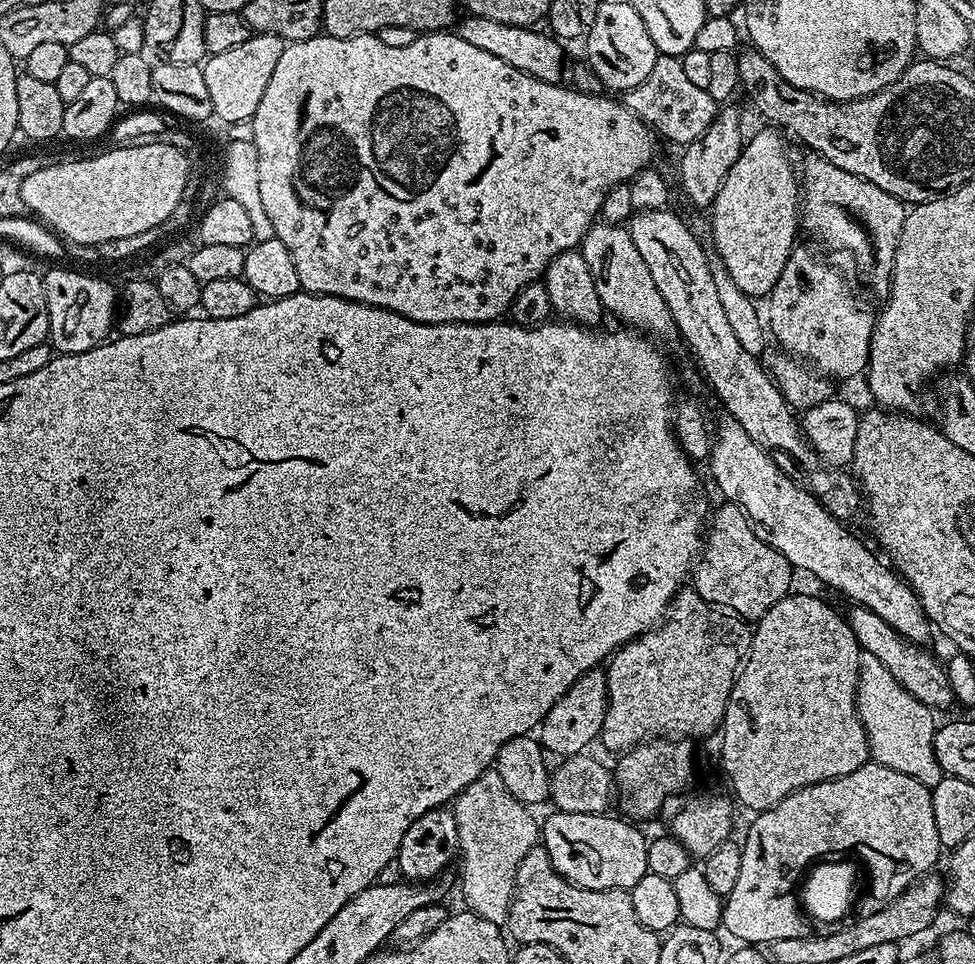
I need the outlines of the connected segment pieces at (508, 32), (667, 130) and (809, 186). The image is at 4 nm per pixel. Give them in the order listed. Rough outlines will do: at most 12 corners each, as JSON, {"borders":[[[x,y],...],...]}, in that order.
{"borders":[[[471,14],[458,34],[542,82],[563,77],[565,45],[532,26]],[[656,56],[622,103],[662,138],[692,144],[718,111],[679,57]],[[808,154],[803,227],[887,293],[906,205]]]}

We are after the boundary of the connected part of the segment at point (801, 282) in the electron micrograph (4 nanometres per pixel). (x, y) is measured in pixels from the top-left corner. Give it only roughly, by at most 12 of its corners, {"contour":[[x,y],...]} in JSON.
{"contour":[[793,247],[767,297],[781,349],[820,375],[868,366],[874,308]]}

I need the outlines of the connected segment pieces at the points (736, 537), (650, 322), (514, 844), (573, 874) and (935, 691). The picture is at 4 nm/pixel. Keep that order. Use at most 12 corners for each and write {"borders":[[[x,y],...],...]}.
{"borders":[[[736,504],[711,513],[690,573],[706,602],[761,620],[794,569]],[[593,223],[579,251],[605,313],[649,337],[672,315],[627,227]],[[495,766],[450,807],[463,907],[507,925],[538,820]],[[552,810],[542,846],[586,890],[630,890],[649,837],[603,812]],[[869,608],[846,619],[878,658],[933,710],[953,707],[948,669]]]}

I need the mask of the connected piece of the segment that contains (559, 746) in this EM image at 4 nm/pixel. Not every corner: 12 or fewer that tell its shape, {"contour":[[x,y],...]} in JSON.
{"contour":[[582,674],[538,725],[545,753],[597,743],[608,677]]}

